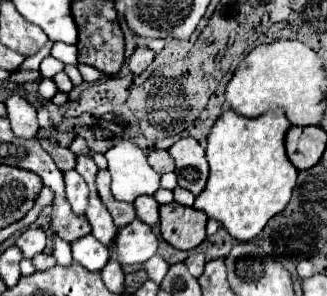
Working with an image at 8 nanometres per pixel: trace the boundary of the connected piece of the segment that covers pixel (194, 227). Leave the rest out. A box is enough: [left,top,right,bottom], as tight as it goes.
[160,202,208,250]

